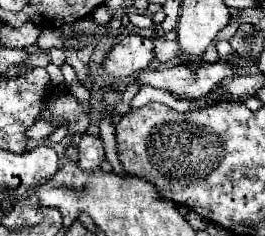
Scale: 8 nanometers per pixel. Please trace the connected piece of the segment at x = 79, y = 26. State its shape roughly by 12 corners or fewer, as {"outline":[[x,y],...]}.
{"outline":[[81,18],[57,30],[41,30],[39,48],[67,52],[83,80],[93,48],[107,24]]}

